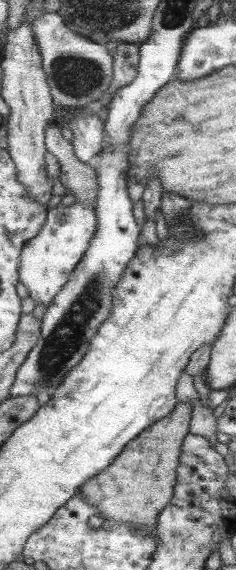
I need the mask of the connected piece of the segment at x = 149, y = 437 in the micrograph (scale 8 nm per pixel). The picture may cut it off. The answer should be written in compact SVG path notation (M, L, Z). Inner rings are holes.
M179 403L172 415L154 423L133 442L102 473L89 479L81 493L100 511L100 515L116 523L138 525L146 531L158 531L161 511L170 505L177 486L180 457L192 423L192 403Z

